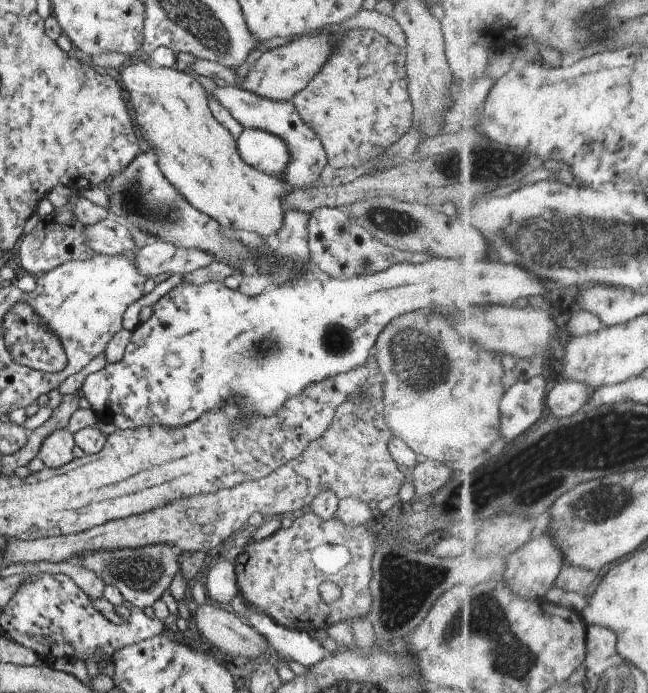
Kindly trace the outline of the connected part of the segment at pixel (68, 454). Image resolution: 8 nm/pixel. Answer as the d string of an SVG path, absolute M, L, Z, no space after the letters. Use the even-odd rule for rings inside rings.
M67 429L54 430L44 440L37 458L42 460L46 467L59 468L75 460L74 446L73 435Z

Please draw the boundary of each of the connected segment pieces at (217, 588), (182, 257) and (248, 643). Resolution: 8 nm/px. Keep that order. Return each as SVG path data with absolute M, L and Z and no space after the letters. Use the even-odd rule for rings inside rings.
M223 558L217 561L208 573L208 580L206 580L207 595L220 604L230 604L232 598L239 592L234 564Z
M156 239L153 244L144 245L133 258L138 274L155 277L159 274L186 274L205 267L213 260L211 254L198 249L183 249L172 243Z
M216 603L200 604L192 619L198 632L231 658L256 658L266 652L268 643L262 634L240 616L230 614Z

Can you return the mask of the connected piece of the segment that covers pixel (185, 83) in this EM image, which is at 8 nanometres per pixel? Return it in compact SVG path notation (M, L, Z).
M137 56L121 70L122 86L130 94L130 102L136 112L136 122L140 125L143 138L156 151L159 167L163 175L194 208L217 220L222 226L234 230L256 232L262 238L276 234L282 228L283 216L282 178L266 174L252 168L242 160L235 138L211 113L208 96L198 81L188 73L176 68L162 67L152 63L147 57Z

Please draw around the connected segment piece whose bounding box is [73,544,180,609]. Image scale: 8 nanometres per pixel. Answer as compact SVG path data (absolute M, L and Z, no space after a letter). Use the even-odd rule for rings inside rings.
M154 544L144 548L124 548L124 550L86 552L78 556L73 563L92 570L105 584L117 587L123 599L133 606L145 609L152 607L166 590L180 570L178 563L179 552L168 544Z

